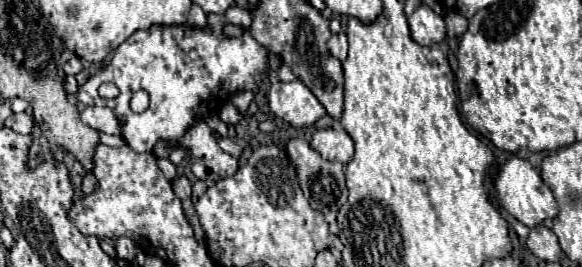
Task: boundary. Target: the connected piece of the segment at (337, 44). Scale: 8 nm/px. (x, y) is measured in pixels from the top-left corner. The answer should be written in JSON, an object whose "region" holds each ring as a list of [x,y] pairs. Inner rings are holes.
{"region":[[[338,32],[328,40],[328,50],[334,58],[338,58],[340,62],[346,60],[346,52],[348,52],[348,42],[346,42],[346,34]]]}

